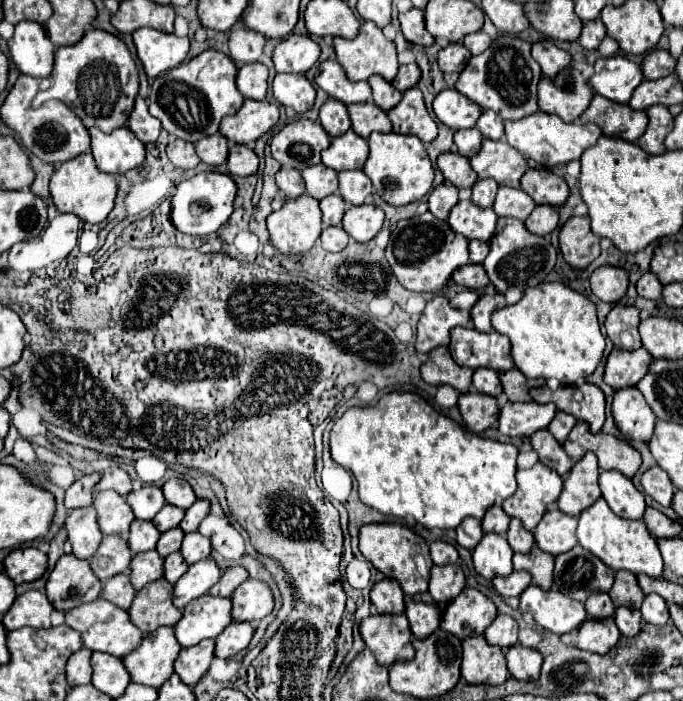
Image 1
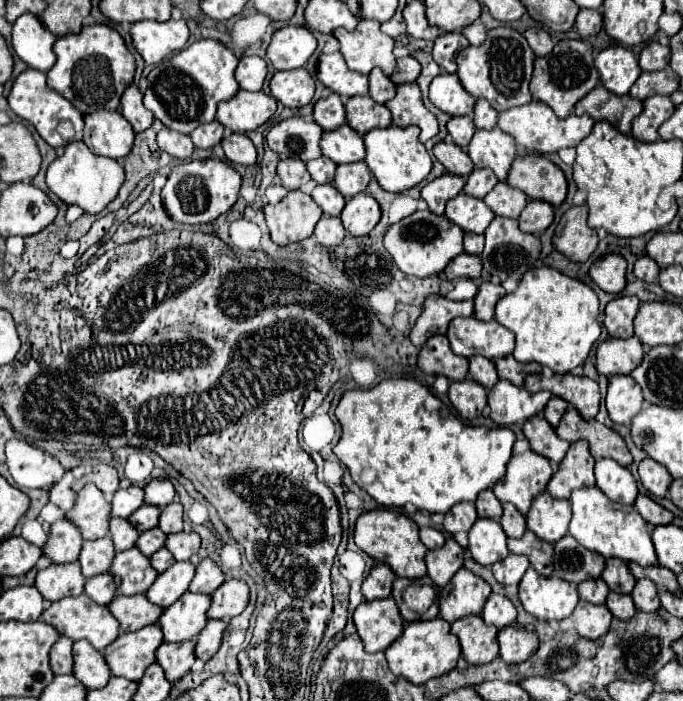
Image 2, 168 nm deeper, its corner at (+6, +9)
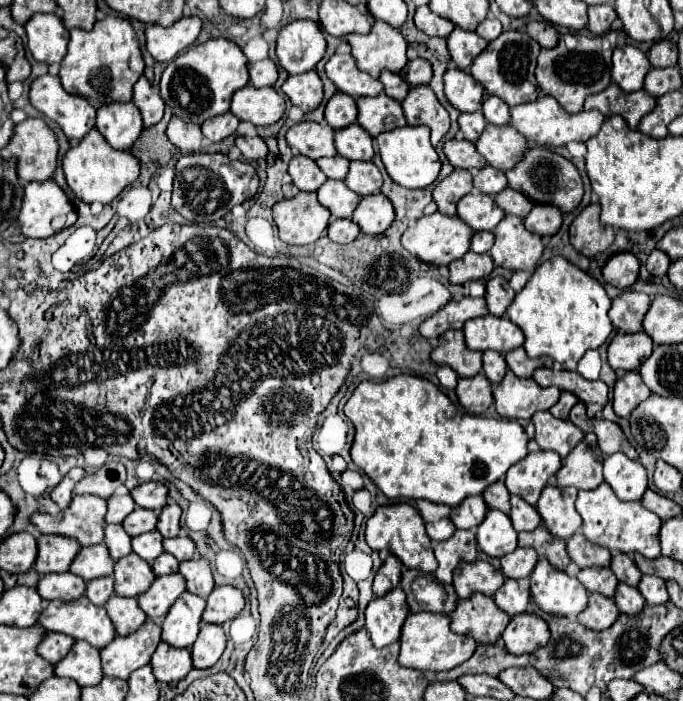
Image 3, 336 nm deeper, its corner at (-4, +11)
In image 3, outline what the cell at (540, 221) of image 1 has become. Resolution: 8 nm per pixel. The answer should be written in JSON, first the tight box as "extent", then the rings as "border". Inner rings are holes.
{"extent":[524,205,562,237],"border":[[[534,205],[528,217],[524,219],[524,225],[528,231],[540,237],[556,235],[562,225],[562,213],[554,205]]]}

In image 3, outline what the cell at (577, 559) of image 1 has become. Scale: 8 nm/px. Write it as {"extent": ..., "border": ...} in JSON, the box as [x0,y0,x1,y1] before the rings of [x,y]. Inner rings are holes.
{"extent":[568,531,612,569],"border":[[[580,531],[568,539],[568,555],[580,569],[584,569],[584,567],[608,567],[610,557],[612,557],[608,549],[594,545]]]}

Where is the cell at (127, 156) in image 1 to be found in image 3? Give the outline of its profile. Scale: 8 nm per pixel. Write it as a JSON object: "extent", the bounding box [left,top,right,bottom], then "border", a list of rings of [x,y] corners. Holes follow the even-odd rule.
{"extent":[96,101,144,151],"border":[[[132,101],[102,105],[98,109],[96,129],[114,149],[128,151],[144,129],[140,109]]]}

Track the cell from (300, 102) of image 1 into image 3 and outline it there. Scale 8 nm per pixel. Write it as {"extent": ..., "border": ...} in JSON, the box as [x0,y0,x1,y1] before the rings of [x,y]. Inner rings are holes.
{"extent":[282,69,322,113],"border":[[[314,69],[288,77],[282,85],[282,91],[290,97],[292,105],[298,105],[304,113],[314,111],[322,103],[322,81]]]}

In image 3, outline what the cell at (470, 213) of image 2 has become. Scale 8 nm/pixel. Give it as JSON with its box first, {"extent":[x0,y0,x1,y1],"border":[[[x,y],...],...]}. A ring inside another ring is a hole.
{"extent":[458,191,504,231],"border":[[[472,191],[458,203],[458,217],[474,231],[494,231],[504,217],[504,211],[496,205],[492,195]]]}

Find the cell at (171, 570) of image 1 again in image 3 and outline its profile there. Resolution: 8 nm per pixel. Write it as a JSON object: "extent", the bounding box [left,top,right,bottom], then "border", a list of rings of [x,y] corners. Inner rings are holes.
{"extent":[152,553,178,577],"border":[[[162,553],[154,563],[152,563],[152,571],[156,577],[162,577],[162,575],[170,575],[170,573],[176,573],[178,569],[178,561],[172,559],[170,553]]]}

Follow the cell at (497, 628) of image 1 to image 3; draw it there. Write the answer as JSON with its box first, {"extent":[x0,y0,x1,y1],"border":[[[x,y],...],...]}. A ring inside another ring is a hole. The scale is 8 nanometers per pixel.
{"extent":[494,579,530,617],"border":[[[506,579],[504,585],[494,593],[494,601],[500,609],[504,609],[510,617],[524,613],[530,601],[530,595],[518,587],[516,579]]]}

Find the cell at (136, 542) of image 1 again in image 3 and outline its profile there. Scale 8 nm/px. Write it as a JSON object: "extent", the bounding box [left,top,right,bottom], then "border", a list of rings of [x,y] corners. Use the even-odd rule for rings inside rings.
{"extent":[104,523,132,561],"border":[[[120,523],[104,527],[104,545],[108,547],[108,553],[114,561],[118,561],[120,557],[126,557],[132,551],[130,537],[128,533],[124,533]]]}

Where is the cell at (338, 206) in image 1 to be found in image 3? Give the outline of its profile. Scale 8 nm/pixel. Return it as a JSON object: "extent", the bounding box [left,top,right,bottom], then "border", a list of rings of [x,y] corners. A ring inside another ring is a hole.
{"extent":[318,179,360,219],"border":[[[328,179],[320,189],[318,189],[318,201],[330,209],[334,217],[346,217],[350,219],[354,209],[360,203],[360,195],[354,193],[352,189],[346,187],[344,181],[334,181]]]}

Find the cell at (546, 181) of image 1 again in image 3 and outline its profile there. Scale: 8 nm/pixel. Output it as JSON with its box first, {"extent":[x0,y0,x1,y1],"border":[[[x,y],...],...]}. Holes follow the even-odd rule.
{"extent":[506,147,584,213],"border":[[[530,147],[520,159],[520,163],[506,173],[506,177],[508,177],[508,187],[512,187],[514,191],[520,191],[526,197],[532,197],[534,203],[556,205],[562,213],[572,213],[580,205],[584,195],[582,179],[574,163],[550,151],[548,147]]]}

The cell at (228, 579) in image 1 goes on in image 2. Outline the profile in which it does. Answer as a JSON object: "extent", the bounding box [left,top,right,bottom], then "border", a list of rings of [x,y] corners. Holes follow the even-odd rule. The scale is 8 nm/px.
{"extent":[190,559,224,593],"border":[[[202,559],[196,565],[196,575],[190,583],[190,591],[194,593],[214,593],[222,583],[224,583],[224,571],[220,569],[220,565],[212,559]]]}

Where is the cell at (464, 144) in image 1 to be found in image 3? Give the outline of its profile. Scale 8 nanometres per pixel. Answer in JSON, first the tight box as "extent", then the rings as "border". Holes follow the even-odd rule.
{"extent":[458,111,486,143],"border":[[[476,111],[476,113],[462,113],[458,117],[458,125],[460,125],[460,131],[464,133],[464,139],[474,143],[474,141],[478,141],[480,133],[486,127],[486,119],[484,119],[484,115],[480,111]]]}

